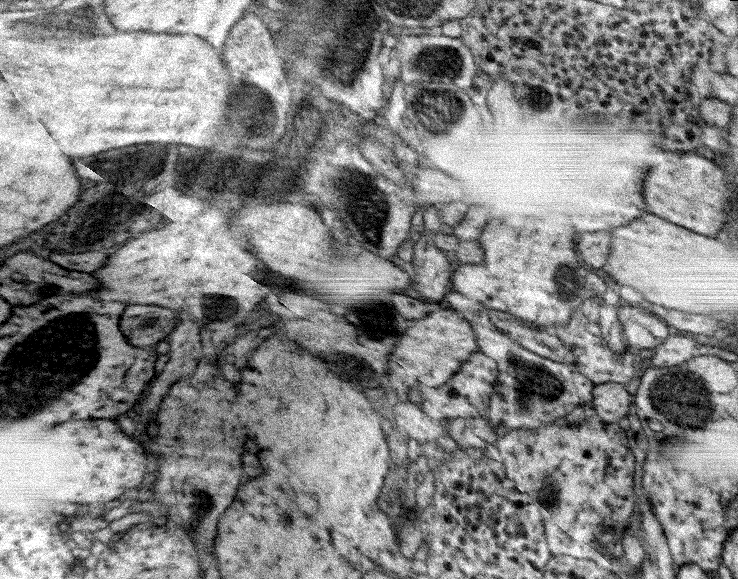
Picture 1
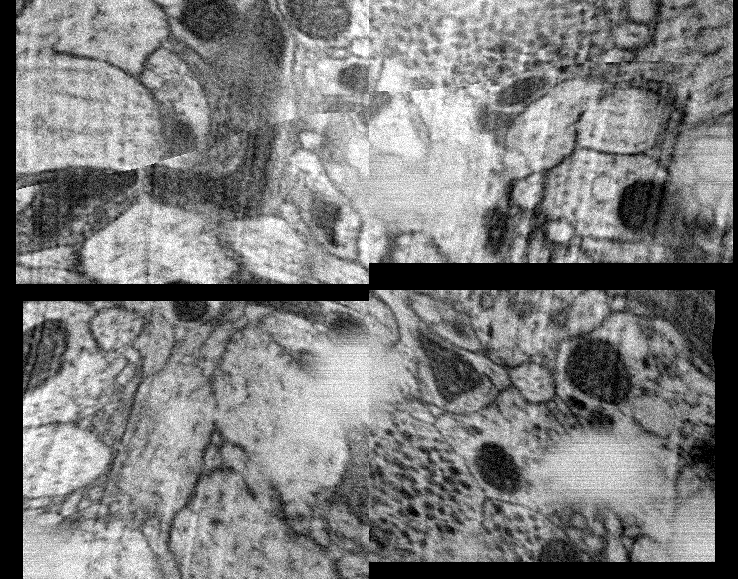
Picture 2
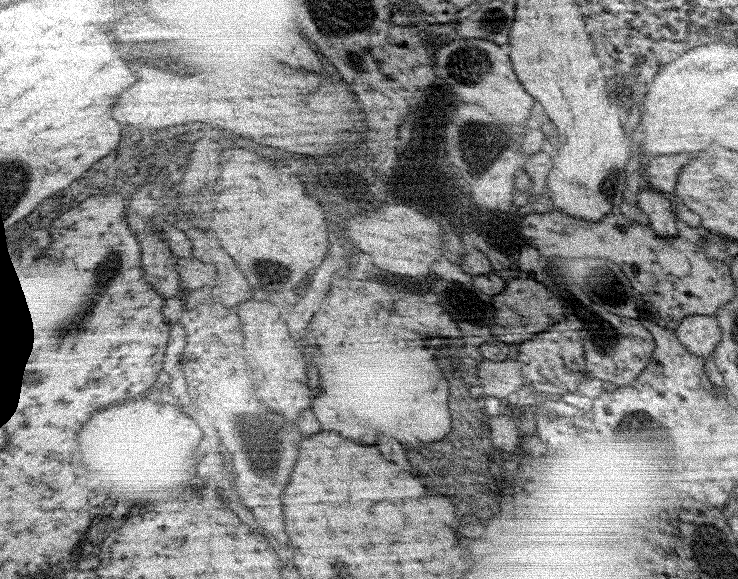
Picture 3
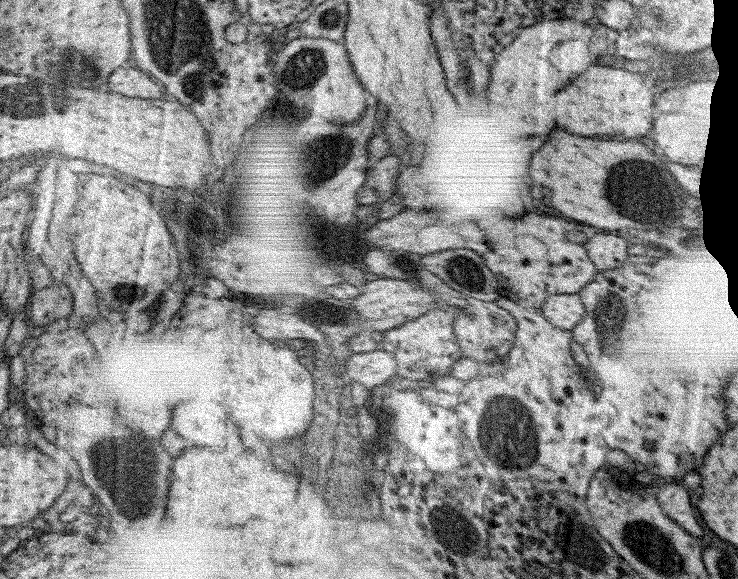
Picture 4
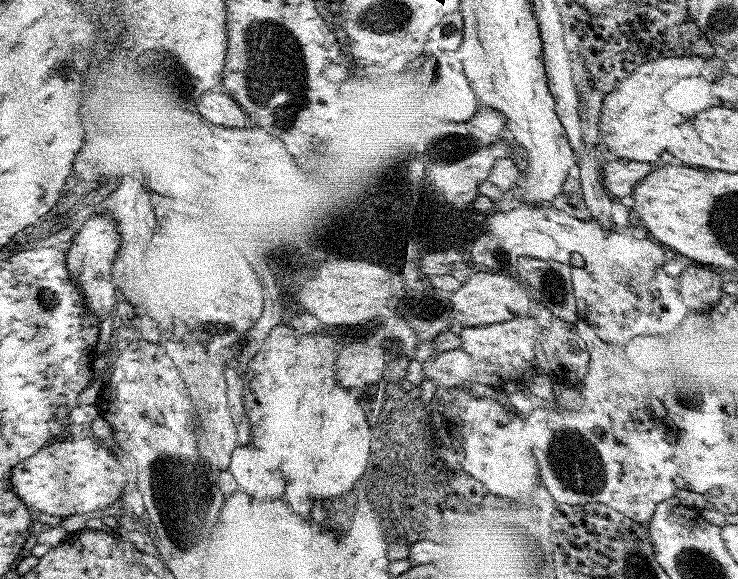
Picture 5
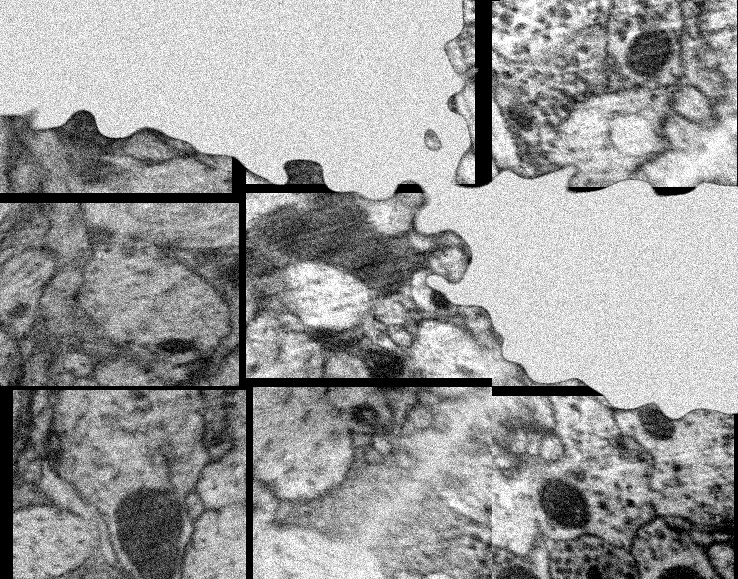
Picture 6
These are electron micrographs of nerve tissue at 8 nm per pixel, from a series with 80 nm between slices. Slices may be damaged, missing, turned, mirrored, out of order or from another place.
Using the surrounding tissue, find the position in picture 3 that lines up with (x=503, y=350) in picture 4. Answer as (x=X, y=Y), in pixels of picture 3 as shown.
(x=641, y=372)

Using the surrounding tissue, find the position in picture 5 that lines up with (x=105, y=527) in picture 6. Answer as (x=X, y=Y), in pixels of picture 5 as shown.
(x=141, y=475)

